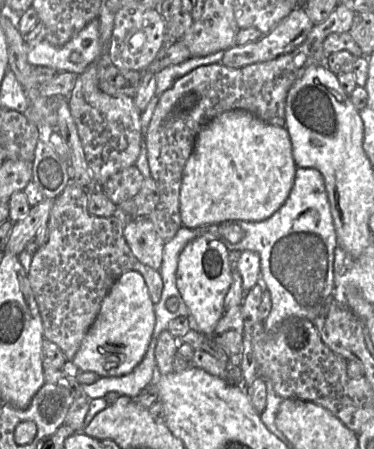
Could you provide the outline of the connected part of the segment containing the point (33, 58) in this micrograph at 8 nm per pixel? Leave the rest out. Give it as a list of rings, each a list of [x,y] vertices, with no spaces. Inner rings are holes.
[[[98,16],[61,47],[52,45],[46,39],[37,44],[27,45],[27,60],[32,66],[46,66],[54,69],[56,72],[72,72],[79,75],[90,63],[102,55]]]

